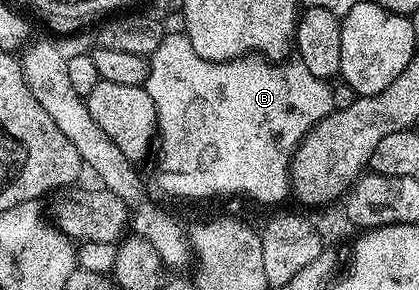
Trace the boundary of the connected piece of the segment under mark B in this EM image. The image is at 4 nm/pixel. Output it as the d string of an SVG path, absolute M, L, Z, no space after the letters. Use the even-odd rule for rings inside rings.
M165 34L162 45L148 59L148 82L146 90L148 96L154 101L158 116L158 151L160 147L160 167L164 170L164 191L168 195L177 195L180 199L208 199L211 195L249 195L256 203L280 203L284 198L289 198L290 184L288 182L288 166L291 163L296 146L304 139L306 133L314 124L336 110L338 100L332 92L331 82L319 79L306 69L301 61L286 63L280 61L273 65L260 53L249 53L238 59L228 61L208 61L194 53L194 45L190 45L187 34Z

